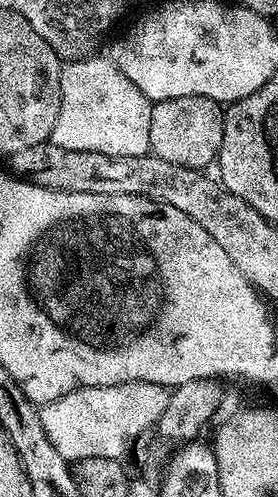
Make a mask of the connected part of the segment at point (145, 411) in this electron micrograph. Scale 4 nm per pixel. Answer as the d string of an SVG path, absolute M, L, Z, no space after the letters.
M146 381L76 389L40 406L43 431L47 431L47 439L55 443L55 451L70 463L96 457L121 461L129 445L156 426L159 415L163 415L163 407L167 407L169 395L166 386Z

